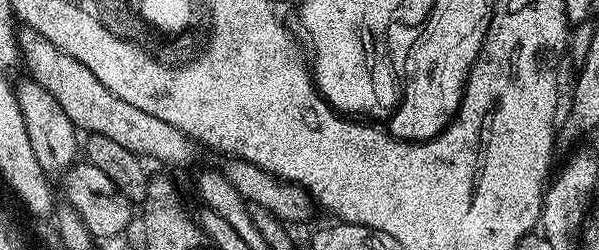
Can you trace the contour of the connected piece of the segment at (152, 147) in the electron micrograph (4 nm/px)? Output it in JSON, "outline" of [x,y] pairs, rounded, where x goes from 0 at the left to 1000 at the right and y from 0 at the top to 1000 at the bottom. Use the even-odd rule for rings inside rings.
{"outline":[[[38,112],[28,136],[37,244],[45,244],[50,308],[65,328],[102,416],[109,464],[134,524],[182,544],[182,560],[195,560],[215,592],[215,608],[230,616],[240,640],[254,632],[259,648],[274,648],[279,664],[306,664],[326,632],[329,572],[324,552],[302,528],[302,512],[289,512],[289,496],[275,496],[275,480],[262,480],[262,464],[249,464],[249,448],[235,448],[219,416],[209,416],[182,352],[142,272],[129,240],[102,208],[75,144],[58,120]]]}

